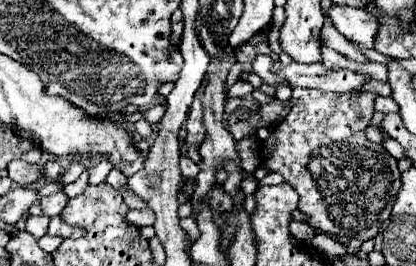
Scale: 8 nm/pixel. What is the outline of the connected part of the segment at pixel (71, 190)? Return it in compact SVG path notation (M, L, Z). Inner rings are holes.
M91 169L85 170L73 183L70 183L64 187L64 192L68 195L68 197L72 198L77 196L78 194L83 193L88 185L88 178L91 173Z

